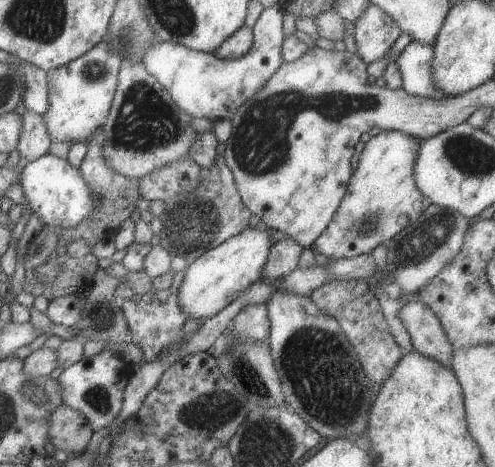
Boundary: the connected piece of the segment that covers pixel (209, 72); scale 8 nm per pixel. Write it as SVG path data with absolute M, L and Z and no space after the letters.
M278 3L264 8L252 26L251 46L243 56L235 60L218 59L213 53L188 49L180 44L153 41L143 51L140 61L145 70L169 93L175 106L190 117L209 120L230 120L236 108L266 83L266 80L282 65L281 19L283 7Z

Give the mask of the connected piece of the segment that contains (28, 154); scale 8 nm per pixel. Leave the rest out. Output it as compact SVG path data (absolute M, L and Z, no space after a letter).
M26 109L20 115L20 135L15 146L20 157L27 162L35 160L48 152L49 145L50 138L42 116Z

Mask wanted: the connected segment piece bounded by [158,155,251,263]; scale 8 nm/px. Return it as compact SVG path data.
M215 155L213 162L205 168L200 168L201 180L192 191L177 193L164 202L164 210L159 216L162 222L158 232L160 245L172 256L183 257L188 263L194 261L207 249L215 248L219 243L226 241L229 237L239 234L248 227L251 213L240 199L233 175L223 155Z

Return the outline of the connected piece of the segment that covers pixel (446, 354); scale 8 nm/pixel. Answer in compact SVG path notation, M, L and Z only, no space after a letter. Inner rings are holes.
M419 300L404 303L397 311L397 318L406 328L413 349L450 370L454 348L443 332L439 320L427 305L421 304Z

